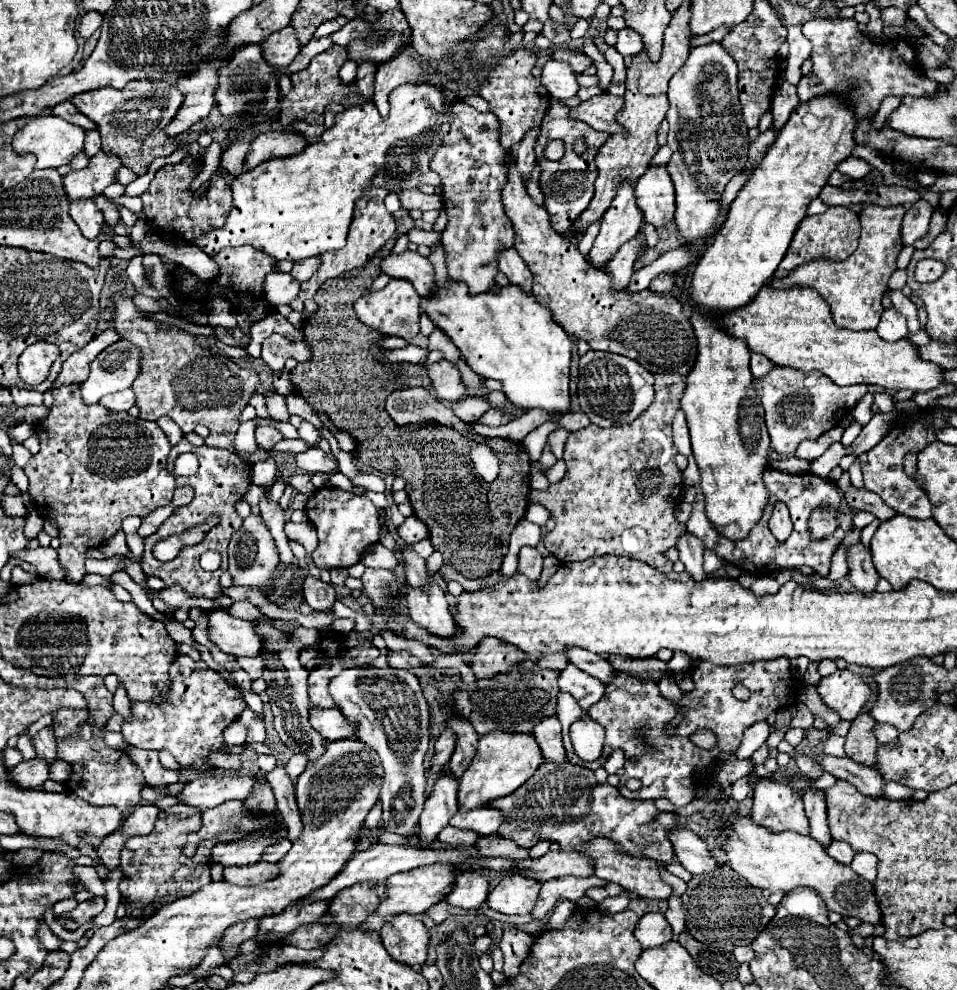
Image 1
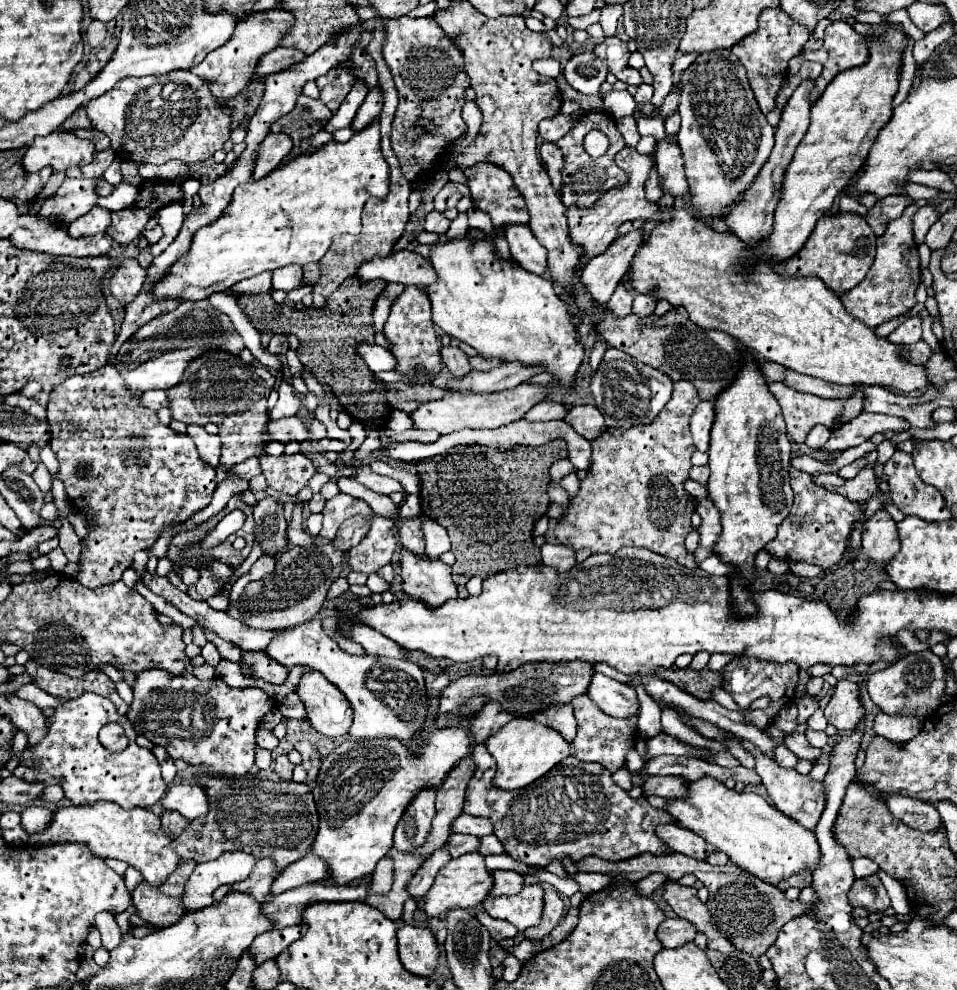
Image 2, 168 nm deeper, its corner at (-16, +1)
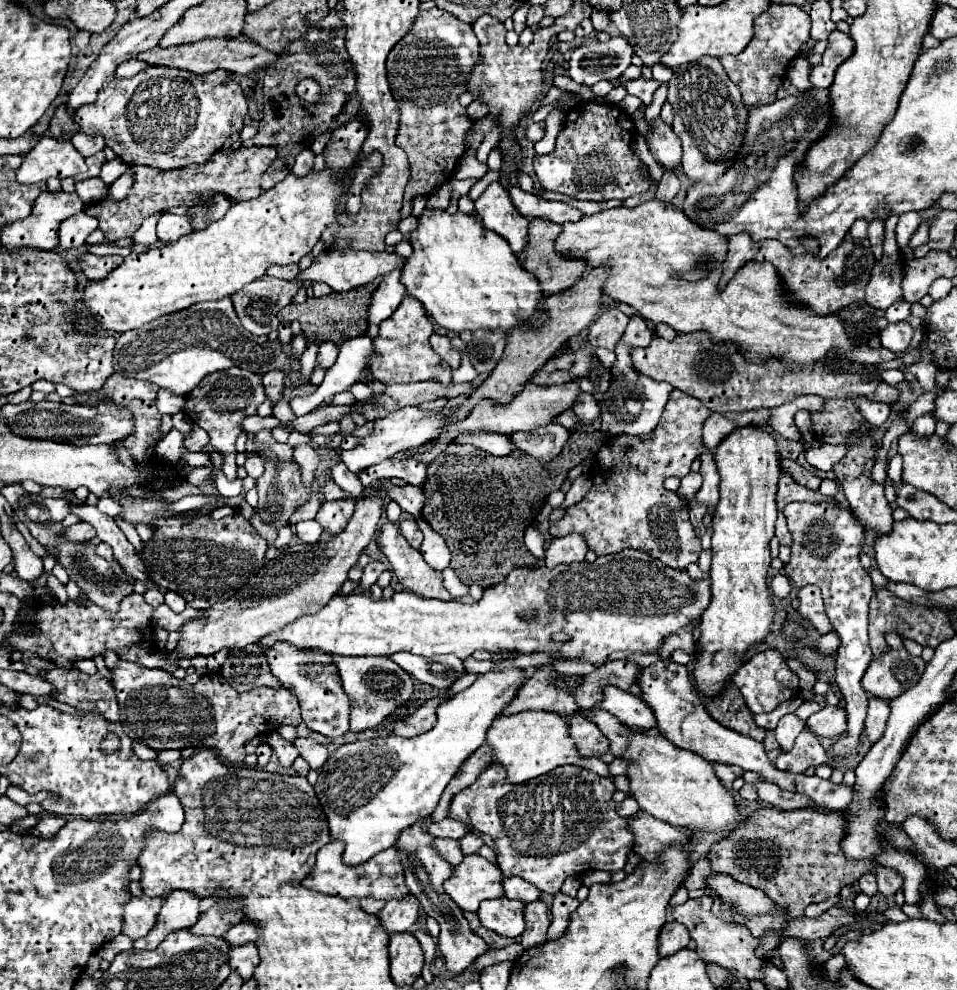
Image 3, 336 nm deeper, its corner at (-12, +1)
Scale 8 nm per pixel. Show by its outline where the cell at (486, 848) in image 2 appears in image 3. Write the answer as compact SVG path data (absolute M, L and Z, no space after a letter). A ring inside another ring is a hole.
M468 832L462 840L460 840L460 848L462 848L462 854L468 856L468 854L476 854L480 848L482 848L482 838L478 834L472 834Z

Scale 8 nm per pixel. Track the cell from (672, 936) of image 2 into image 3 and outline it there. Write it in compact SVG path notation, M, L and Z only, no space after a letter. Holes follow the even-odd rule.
M666 922L662 926L662 932L660 932L660 956L672 956L676 954L678 950L686 948L690 942L690 936L688 936L688 930L678 924L678 922Z

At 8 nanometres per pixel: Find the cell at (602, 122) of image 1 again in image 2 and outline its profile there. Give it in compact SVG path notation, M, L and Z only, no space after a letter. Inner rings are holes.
M556 114L556 118L542 120L540 128L538 128L542 142L558 142L562 136L566 136L574 128L574 124L580 118L582 116L578 116L578 114Z

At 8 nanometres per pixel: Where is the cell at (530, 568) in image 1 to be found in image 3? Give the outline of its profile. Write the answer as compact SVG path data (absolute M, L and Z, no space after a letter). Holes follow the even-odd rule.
M568 534L562 538L552 538L552 542L546 550L546 566L554 568L558 564L584 562L586 552L588 552L586 540L580 534Z

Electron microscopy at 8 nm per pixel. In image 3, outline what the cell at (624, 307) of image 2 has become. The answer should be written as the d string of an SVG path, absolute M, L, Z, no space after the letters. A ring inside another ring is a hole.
M612 306L604 310L604 314L590 326L588 340L592 346L614 350L626 330L626 324L628 324L628 316L622 314L616 306Z

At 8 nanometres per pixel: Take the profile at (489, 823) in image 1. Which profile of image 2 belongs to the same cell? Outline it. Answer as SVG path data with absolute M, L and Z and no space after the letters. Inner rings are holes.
M460 814L460 818L456 818L456 822L452 822L454 832L472 834L472 836L492 834L492 828L494 828L494 824L490 818L480 818L480 816L472 816L472 814Z

